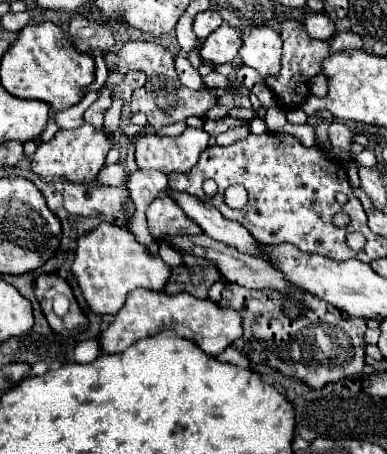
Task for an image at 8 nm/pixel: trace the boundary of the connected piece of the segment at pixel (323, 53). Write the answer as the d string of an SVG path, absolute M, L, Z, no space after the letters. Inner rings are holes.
M285 21L283 29L281 29L281 39L283 39L283 59L281 59L281 71L277 77L269 77L267 79L267 87L279 97L279 105L287 111L299 109L301 101L307 97L309 93L309 83L311 77L321 73L321 63L325 57L331 55L327 41L319 41L319 39L311 39L307 35L307 31L303 29L303 25L295 23L295 21Z

